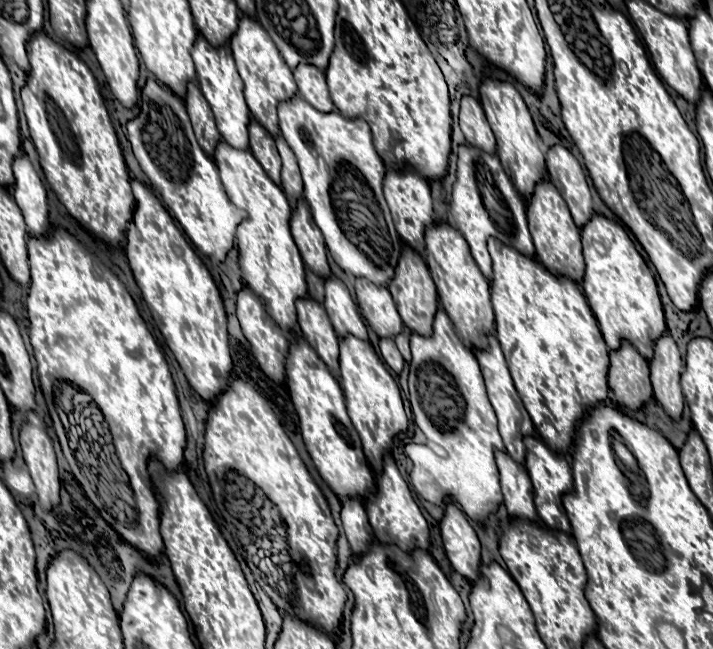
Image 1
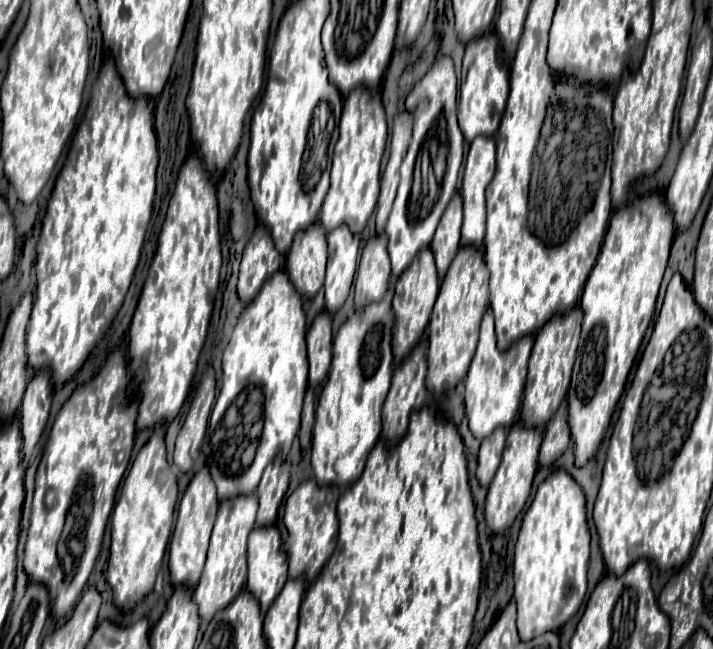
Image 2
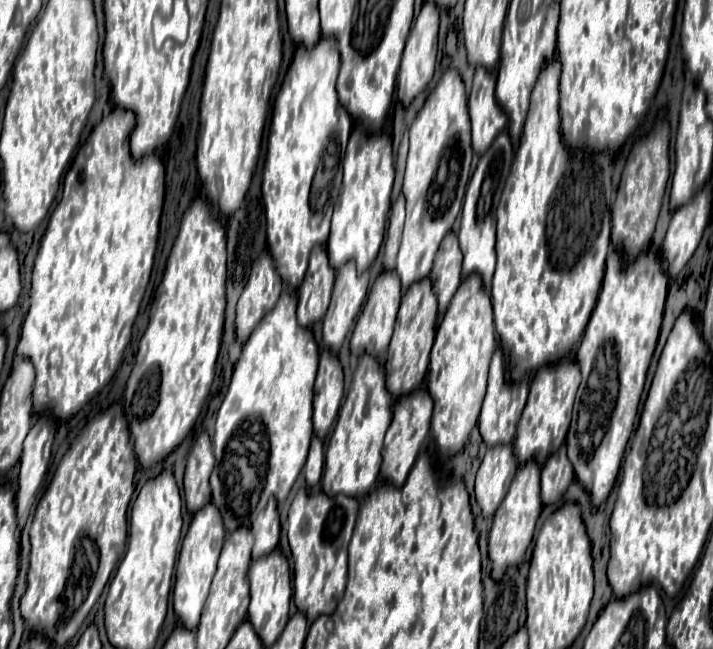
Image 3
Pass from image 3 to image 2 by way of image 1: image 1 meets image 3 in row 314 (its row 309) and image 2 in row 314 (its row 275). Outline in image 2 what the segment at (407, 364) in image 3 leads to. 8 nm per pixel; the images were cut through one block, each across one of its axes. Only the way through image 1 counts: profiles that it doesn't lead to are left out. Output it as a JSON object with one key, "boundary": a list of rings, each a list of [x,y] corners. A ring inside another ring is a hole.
{"boundary":[[[422,248],[418,252],[418,256],[412,260],[412,264],[402,272],[402,276],[398,278],[398,282],[394,286],[392,310],[394,310],[396,322],[394,322],[392,346],[394,346],[396,364],[400,364],[402,358],[420,342],[420,338],[424,334],[424,328],[426,328],[426,324],[430,320],[434,300],[438,296],[438,288],[440,288],[440,282],[438,282],[438,274],[436,274],[434,254],[432,254],[430,248]]]}

